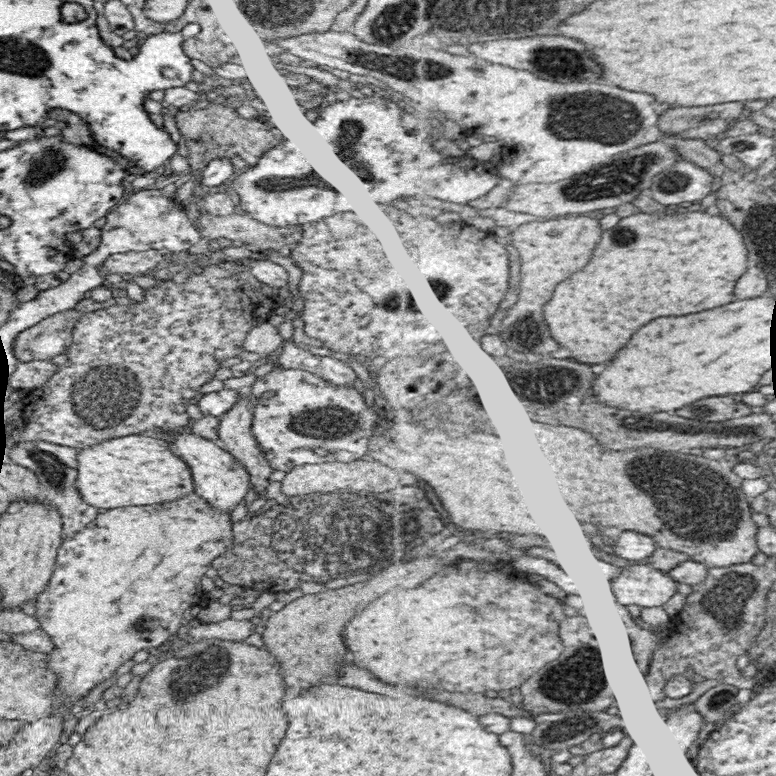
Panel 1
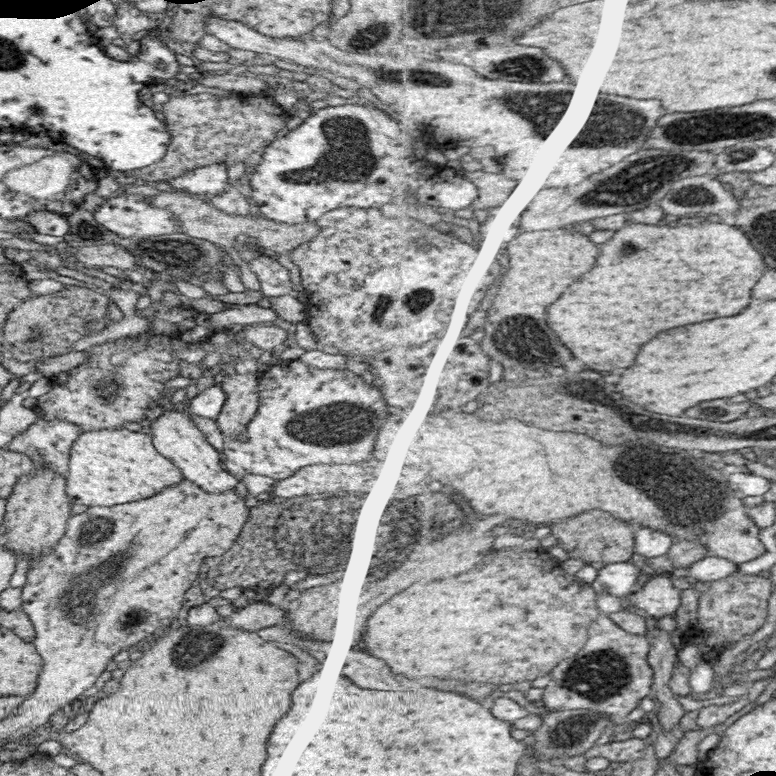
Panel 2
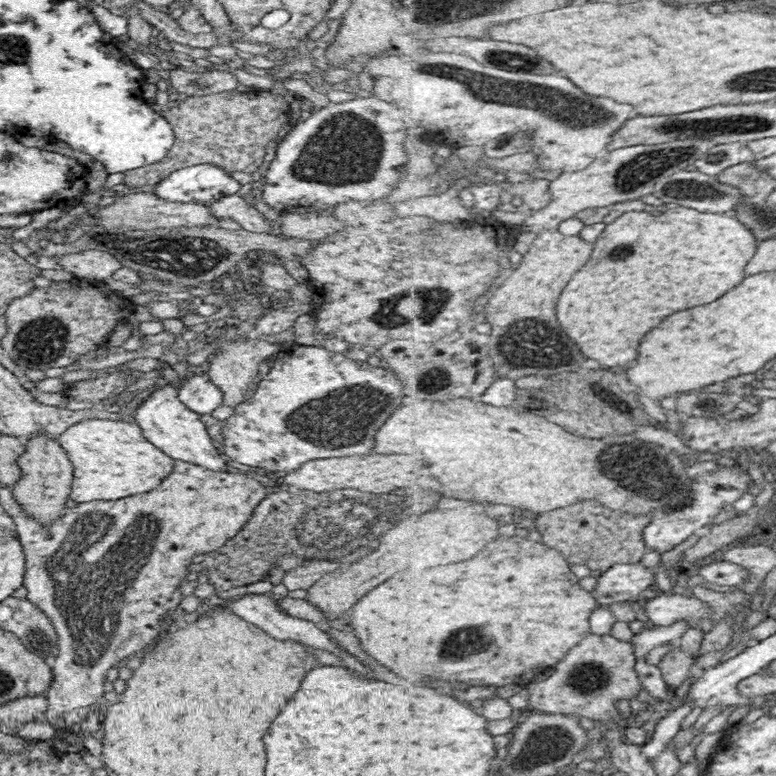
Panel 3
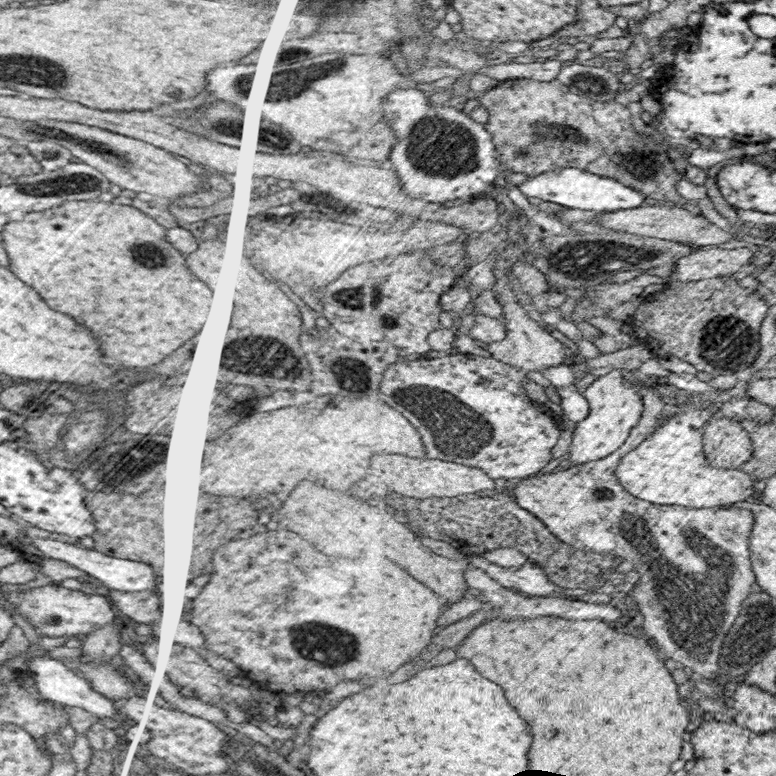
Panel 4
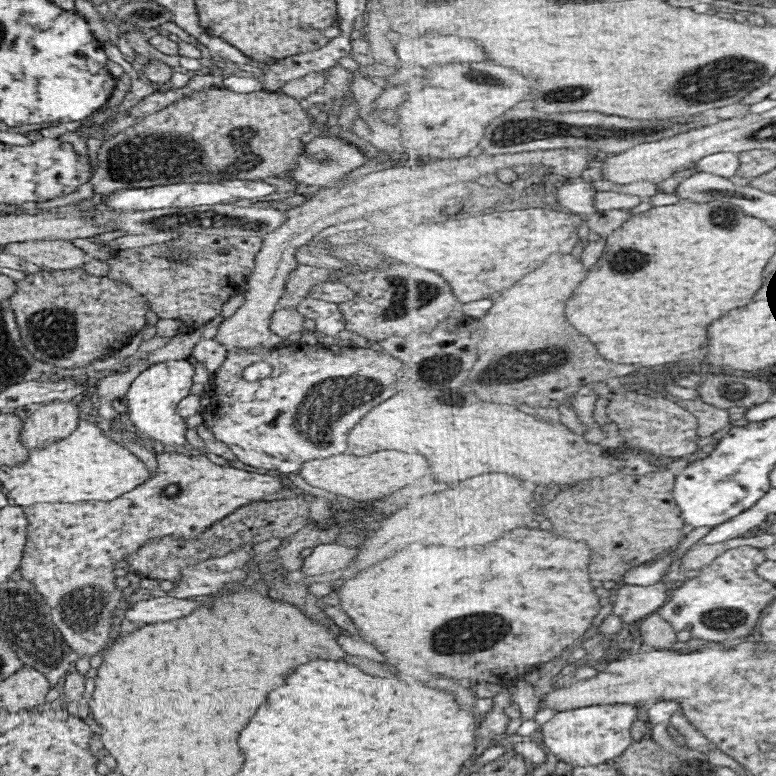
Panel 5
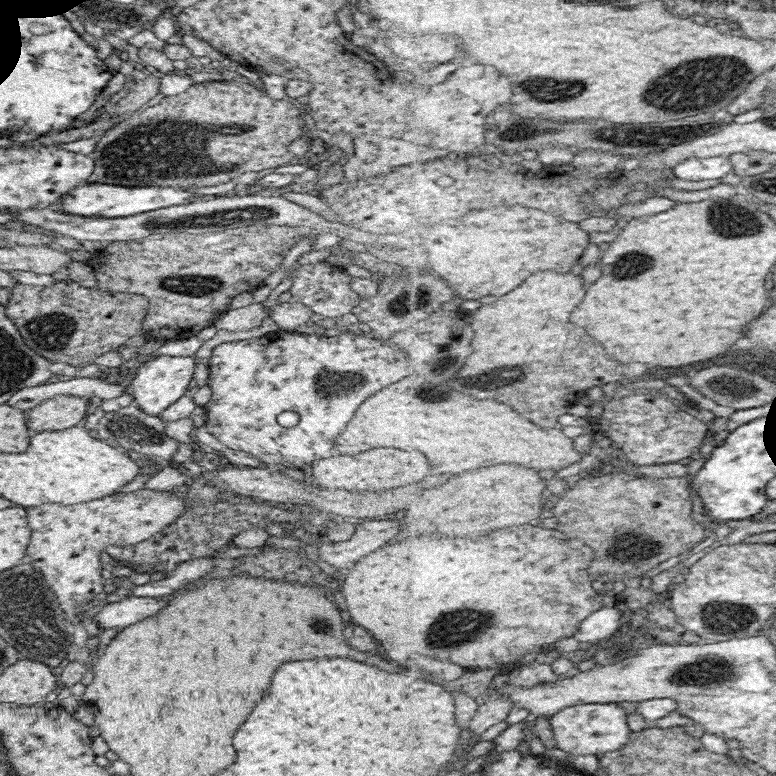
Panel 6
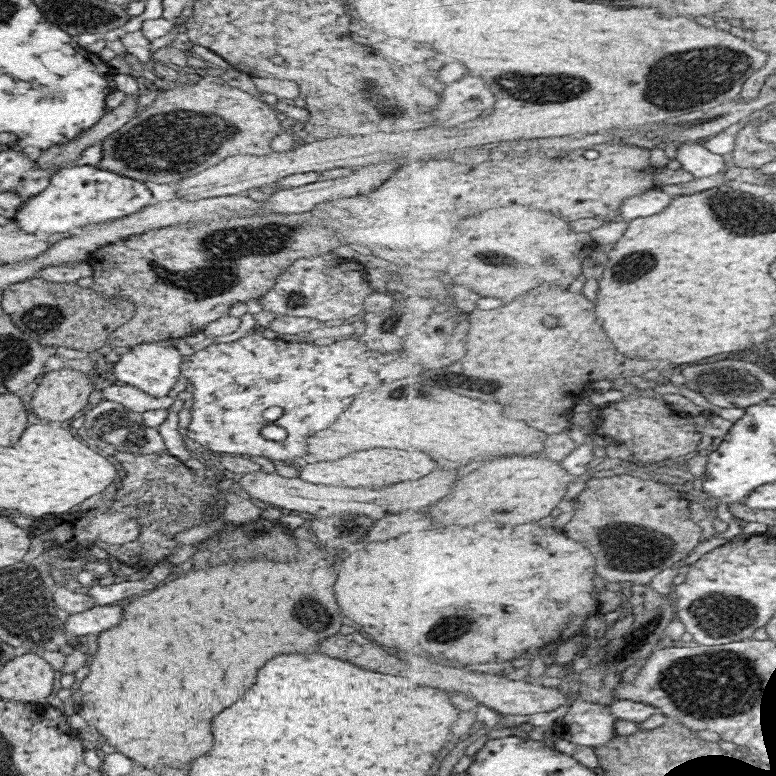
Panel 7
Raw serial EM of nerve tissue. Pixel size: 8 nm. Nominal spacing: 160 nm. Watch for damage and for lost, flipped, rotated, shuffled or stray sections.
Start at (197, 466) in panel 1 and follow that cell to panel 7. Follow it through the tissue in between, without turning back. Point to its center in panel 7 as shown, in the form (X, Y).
(151, 368)

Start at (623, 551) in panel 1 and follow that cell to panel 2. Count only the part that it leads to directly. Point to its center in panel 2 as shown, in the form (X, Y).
(650, 543)

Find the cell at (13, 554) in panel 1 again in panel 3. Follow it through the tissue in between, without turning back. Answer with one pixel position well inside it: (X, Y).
(46, 468)

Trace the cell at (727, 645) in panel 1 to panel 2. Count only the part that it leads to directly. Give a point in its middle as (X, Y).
(732, 609)

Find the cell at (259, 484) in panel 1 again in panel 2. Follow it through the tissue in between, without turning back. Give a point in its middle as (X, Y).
(242, 400)

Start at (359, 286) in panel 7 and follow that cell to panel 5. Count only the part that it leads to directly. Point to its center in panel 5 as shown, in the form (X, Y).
(329, 321)

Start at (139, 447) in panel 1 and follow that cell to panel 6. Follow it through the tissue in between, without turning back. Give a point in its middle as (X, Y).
(66, 466)

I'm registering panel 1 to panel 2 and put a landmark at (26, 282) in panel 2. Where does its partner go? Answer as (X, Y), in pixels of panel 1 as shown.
(30, 294)

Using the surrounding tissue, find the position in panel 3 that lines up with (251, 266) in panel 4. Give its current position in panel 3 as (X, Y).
(536, 261)

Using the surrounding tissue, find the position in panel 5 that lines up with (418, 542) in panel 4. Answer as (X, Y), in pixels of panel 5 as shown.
(372, 540)

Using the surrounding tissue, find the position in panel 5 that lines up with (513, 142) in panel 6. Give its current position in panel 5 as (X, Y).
(509, 144)

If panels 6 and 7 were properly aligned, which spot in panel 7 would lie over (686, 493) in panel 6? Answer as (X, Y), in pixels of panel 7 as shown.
(683, 493)

